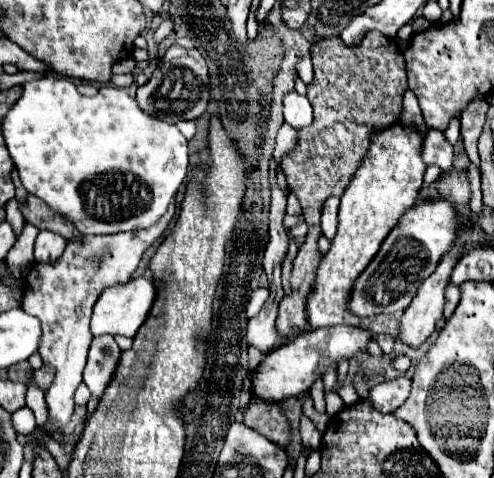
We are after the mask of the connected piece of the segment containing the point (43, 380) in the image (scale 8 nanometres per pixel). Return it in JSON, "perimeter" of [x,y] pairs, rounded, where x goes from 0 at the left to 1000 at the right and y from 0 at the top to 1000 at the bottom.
{"perimeter":[[[87,764],[83,772],[75,772],[75,776],[67,780],[67,797],[91,818],[95,805],[103,805],[103,772],[95,772],[91,764]]]}

